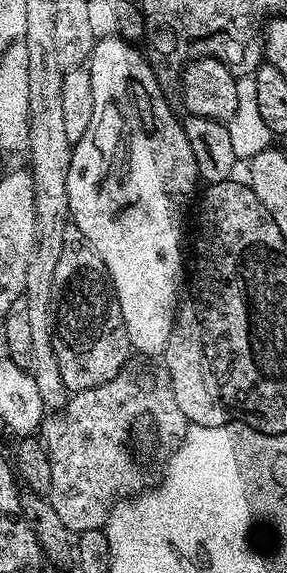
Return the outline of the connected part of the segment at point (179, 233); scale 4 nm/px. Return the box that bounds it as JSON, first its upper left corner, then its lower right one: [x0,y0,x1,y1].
[67,36,199,358]

